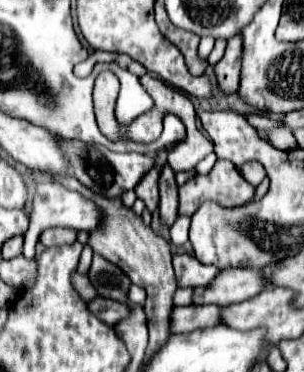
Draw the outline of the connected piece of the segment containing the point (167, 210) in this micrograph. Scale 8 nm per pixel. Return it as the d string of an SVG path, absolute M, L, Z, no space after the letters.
M166 165L160 175L160 219L172 227L178 217L178 185L174 181L174 171Z

